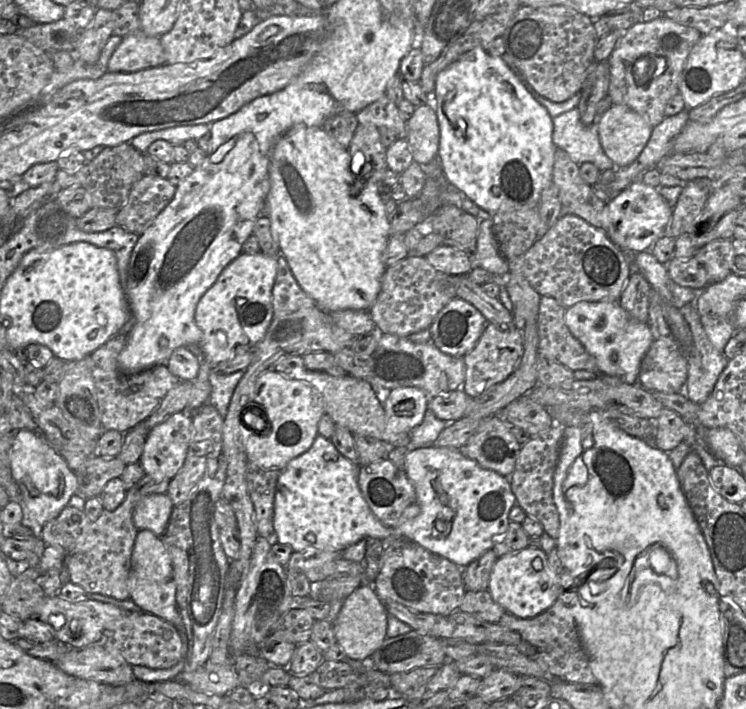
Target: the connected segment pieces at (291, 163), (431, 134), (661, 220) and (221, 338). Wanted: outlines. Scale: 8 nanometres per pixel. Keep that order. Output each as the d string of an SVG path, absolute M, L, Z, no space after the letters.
M299 124L283 134L274 144L269 155L269 189L266 195L267 215L272 224L274 239L300 287L315 301L316 305L329 313L352 309L369 310L381 290L382 276L387 268L383 263L383 252L389 239L389 218L384 203L378 194L378 183L367 182L356 195L351 194L351 187L356 176L351 171L351 155L348 148L341 146L322 127Z
M428 103L416 107L407 121L407 141L414 162L425 166L438 160L439 139L436 111Z
M637 179L607 202L602 213L602 223L606 235L618 247L640 253L651 251L653 244L664 236L672 211L673 208L658 192L658 188L648 186L641 179Z
M241 252L236 259L224 268L216 282L200 298L194 318L202 331L202 340L199 346L211 370L219 363L232 358L235 353L252 349L264 337L274 318L272 290L277 273L277 262L278 257L268 256L262 252L254 255Z

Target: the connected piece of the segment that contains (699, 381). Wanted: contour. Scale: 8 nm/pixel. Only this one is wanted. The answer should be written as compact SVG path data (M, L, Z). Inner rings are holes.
M694 302L685 304L680 311L691 328L693 345L685 349L688 378L679 392L696 404L701 404L712 393L729 360L711 344Z

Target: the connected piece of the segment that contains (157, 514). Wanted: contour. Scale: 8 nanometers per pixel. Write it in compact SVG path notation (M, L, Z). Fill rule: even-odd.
M167 493L146 495L134 509L134 525L138 530L151 530L156 536L161 537L173 508Z

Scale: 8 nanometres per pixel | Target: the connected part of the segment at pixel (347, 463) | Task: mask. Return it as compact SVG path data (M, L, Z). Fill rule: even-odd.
M317 435L312 446L300 456L290 460L280 472L274 496L273 541L289 545L294 552L343 551L361 539L376 538L385 543L401 539L394 537L393 528L381 523L370 510L359 485L359 464L341 455L330 439Z

